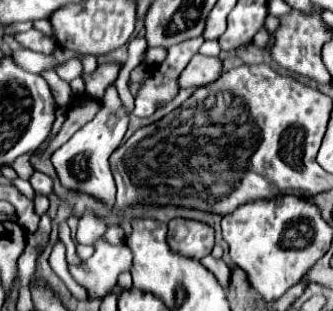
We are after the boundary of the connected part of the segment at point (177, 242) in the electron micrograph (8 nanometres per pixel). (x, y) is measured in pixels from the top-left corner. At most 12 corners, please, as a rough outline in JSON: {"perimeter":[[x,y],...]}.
{"perimeter":[[175,218],[169,248],[201,260],[213,250],[213,228]]}

